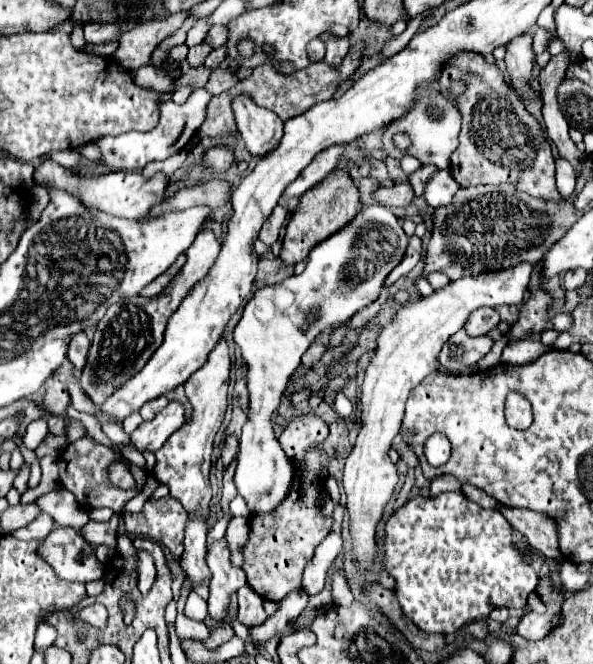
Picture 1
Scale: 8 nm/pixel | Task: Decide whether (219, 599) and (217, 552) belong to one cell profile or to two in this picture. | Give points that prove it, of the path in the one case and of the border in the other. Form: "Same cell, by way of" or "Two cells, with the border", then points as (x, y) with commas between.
Same cell, by way of (219, 576)

